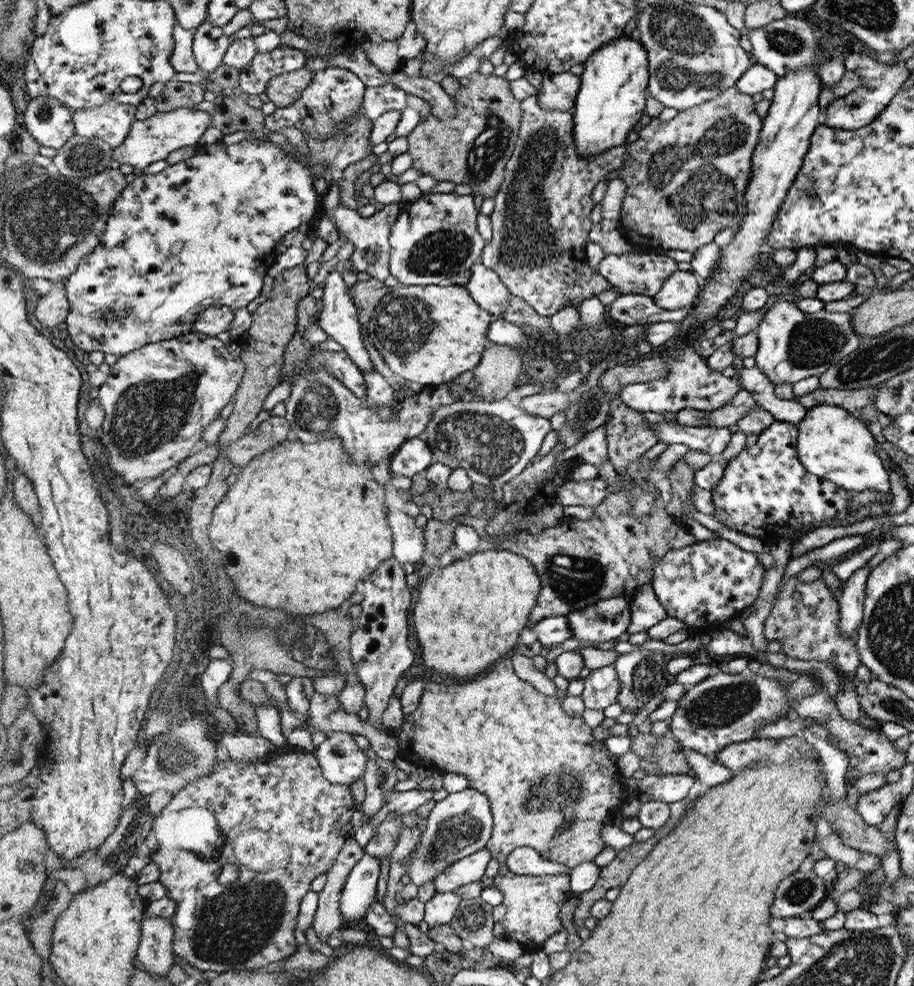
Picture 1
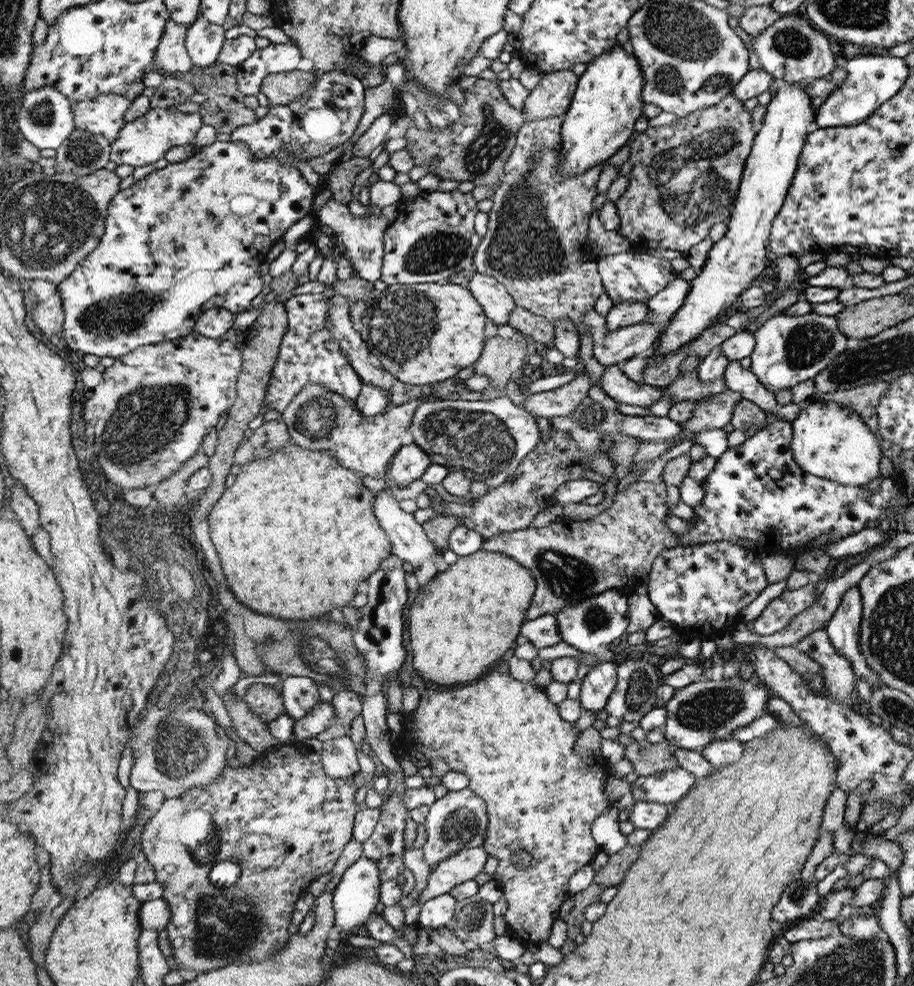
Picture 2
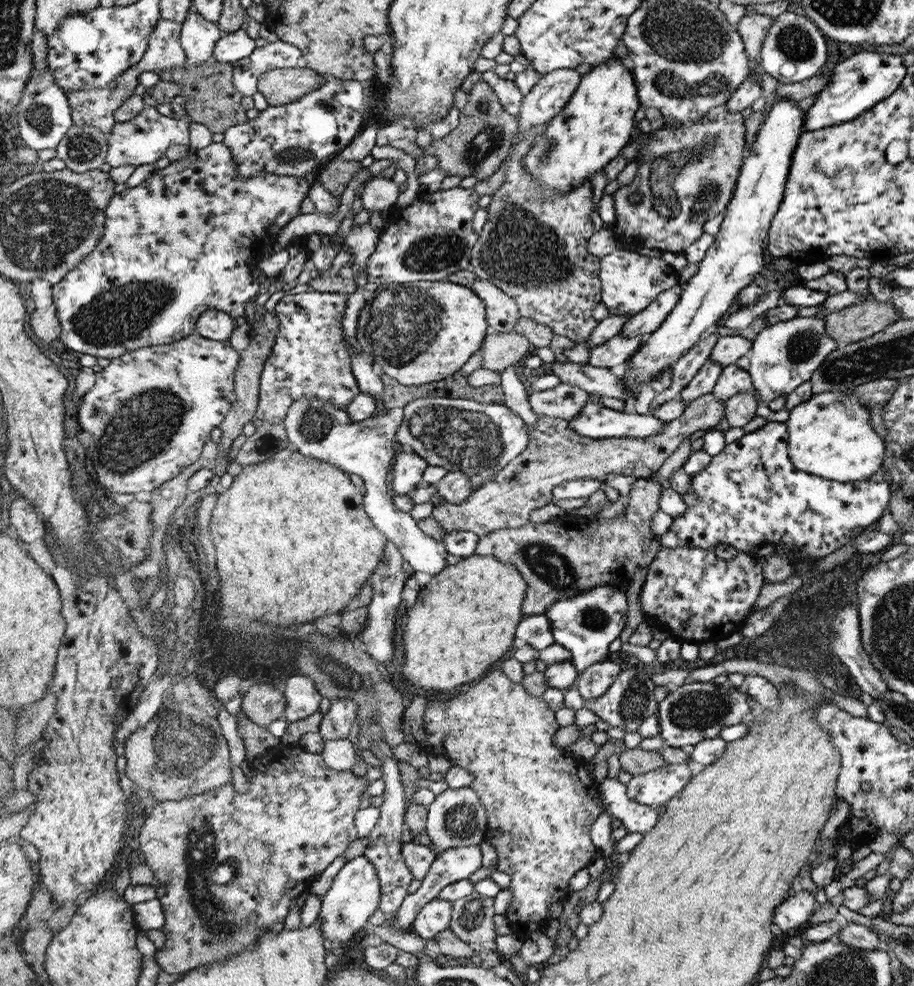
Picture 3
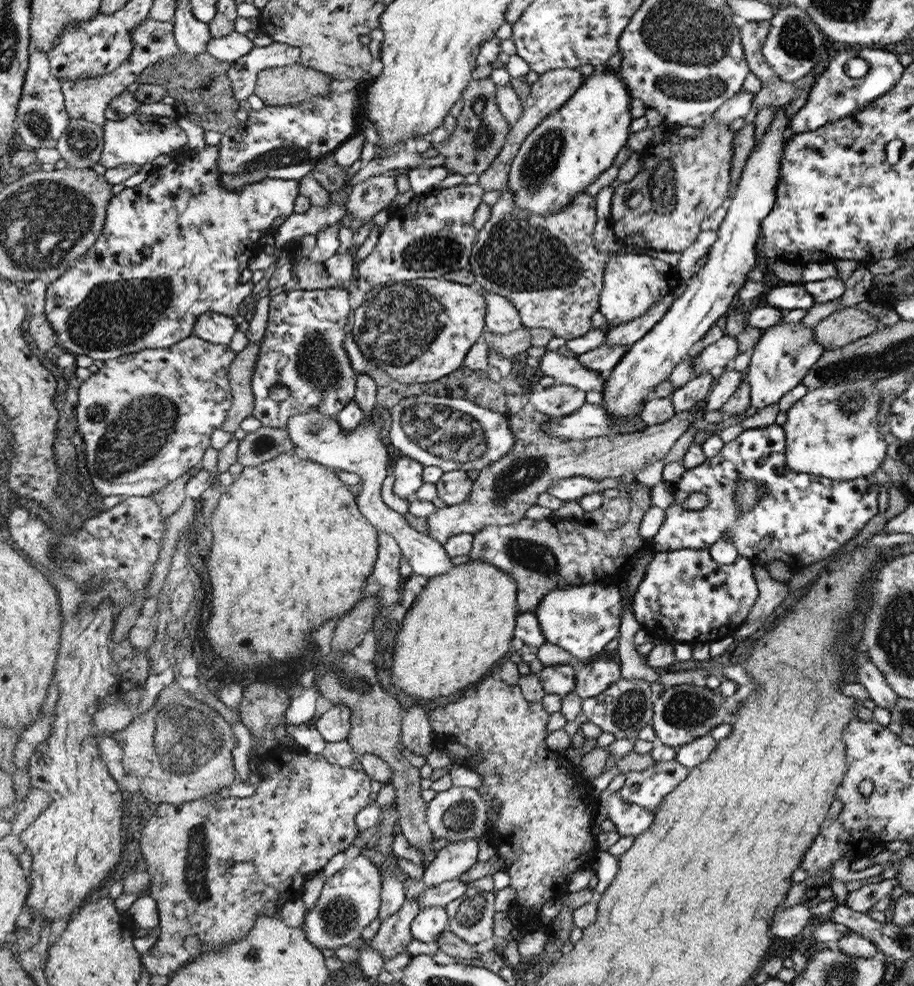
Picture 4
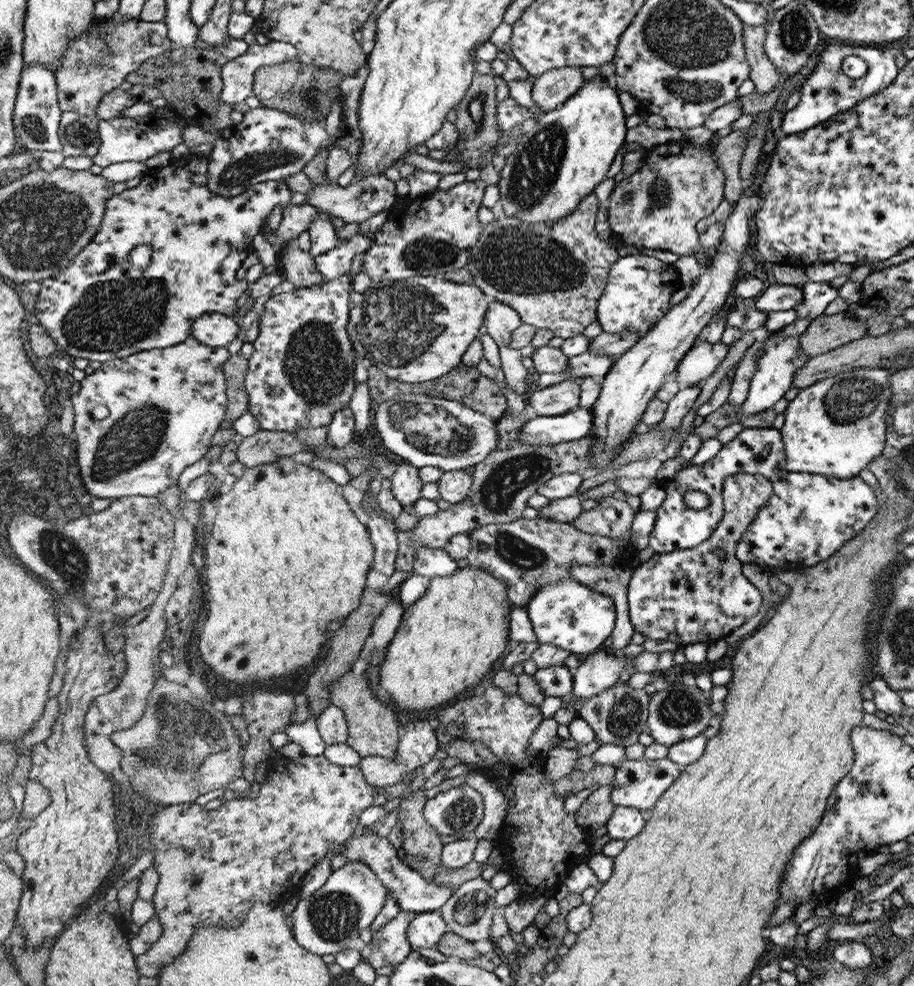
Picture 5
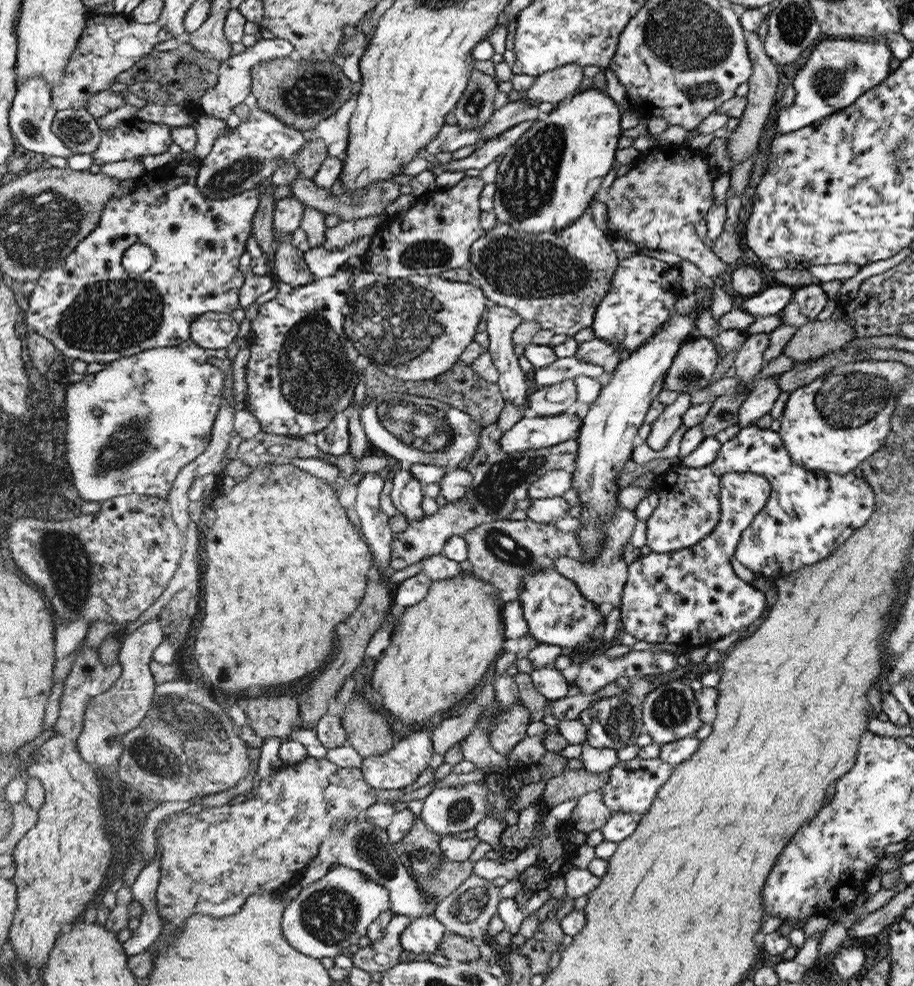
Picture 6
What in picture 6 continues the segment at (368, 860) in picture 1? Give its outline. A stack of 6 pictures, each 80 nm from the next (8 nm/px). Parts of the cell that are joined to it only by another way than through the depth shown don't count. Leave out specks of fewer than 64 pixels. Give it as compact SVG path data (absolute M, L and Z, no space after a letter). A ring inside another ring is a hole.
M337 866L328 871L320 880L304 887L298 896L288 903L282 918L283 935L288 944L306 956L334 958L346 952L348 946L357 944L361 936L367 934L368 927L384 912L391 910L390 894L387 888L374 882L359 870L352 870L347 866Z

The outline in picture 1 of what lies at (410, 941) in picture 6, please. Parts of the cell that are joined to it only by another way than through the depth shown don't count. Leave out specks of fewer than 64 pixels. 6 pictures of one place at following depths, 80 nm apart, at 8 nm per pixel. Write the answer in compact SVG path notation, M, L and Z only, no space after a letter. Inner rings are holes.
M455 891L436 893L428 902L425 902L424 922L428 928L434 928L440 924L450 924L456 918L462 896Z

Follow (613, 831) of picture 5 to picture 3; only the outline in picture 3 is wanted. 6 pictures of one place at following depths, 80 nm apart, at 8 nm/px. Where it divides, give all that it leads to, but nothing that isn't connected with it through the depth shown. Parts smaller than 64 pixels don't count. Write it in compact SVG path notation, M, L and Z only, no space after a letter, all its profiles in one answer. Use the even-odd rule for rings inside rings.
M617 777L606 778L601 782L600 792L608 812L620 820L628 833L646 833L654 828L662 810L656 806L646 806L630 800L627 795L626 785L620 783Z

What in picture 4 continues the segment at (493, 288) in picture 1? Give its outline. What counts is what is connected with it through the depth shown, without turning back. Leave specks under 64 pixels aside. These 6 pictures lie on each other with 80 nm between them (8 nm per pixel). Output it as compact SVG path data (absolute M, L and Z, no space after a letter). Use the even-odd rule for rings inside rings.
M482 288L480 292L484 292L484 300L488 302L487 326L492 334L502 336L524 326L518 310L508 299Z

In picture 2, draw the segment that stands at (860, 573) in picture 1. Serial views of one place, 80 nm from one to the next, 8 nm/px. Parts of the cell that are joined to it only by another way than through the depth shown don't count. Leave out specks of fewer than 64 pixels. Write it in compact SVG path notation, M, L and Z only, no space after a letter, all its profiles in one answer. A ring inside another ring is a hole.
M860 583L851 587L844 594L836 612L828 621L827 630L835 652L850 661L857 678L864 678L872 691L882 685L879 676L870 668L859 645L861 616L863 613Z

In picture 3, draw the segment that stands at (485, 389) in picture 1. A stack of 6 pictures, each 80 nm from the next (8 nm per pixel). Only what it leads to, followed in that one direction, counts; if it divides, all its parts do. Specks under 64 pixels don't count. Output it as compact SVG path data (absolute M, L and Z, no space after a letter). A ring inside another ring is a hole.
M515 330L488 334L482 348L482 368L501 374L524 358L531 342Z

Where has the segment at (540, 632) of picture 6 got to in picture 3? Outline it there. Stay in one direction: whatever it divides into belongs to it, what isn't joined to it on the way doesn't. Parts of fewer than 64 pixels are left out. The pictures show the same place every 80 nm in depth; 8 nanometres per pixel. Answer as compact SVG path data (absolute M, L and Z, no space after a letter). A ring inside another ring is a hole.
M600 585L591 588L590 591L582 591L570 599L560 599L552 603L545 615L550 621L554 643L560 643L571 652L576 668L581 673L590 665L609 660L611 652L608 646L616 638L620 638L626 626L626 612L628 605L625 589L613 585Z

